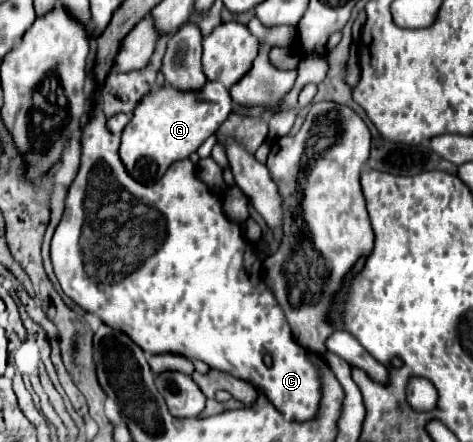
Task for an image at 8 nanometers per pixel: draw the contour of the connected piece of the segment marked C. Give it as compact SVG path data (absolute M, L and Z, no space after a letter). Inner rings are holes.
M90 94L90 118L82 128L78 174L68 190L66 210L50 246L54 272L64 294L82 310L96 314L106 326L130 336L148 356L178 354L202 360L214 370L250 382L288 420L314 420L322 400L320 368L292 340L286 316L262 280L262 262L240 224L226 216L222 194L212 192L198 178L190 160L174 162L158 184L138 184L124 172L118 156L120 140L114 140L106 128L106 116L98 106L96 96ZM264 354L272 354L272 366L262 362Z

